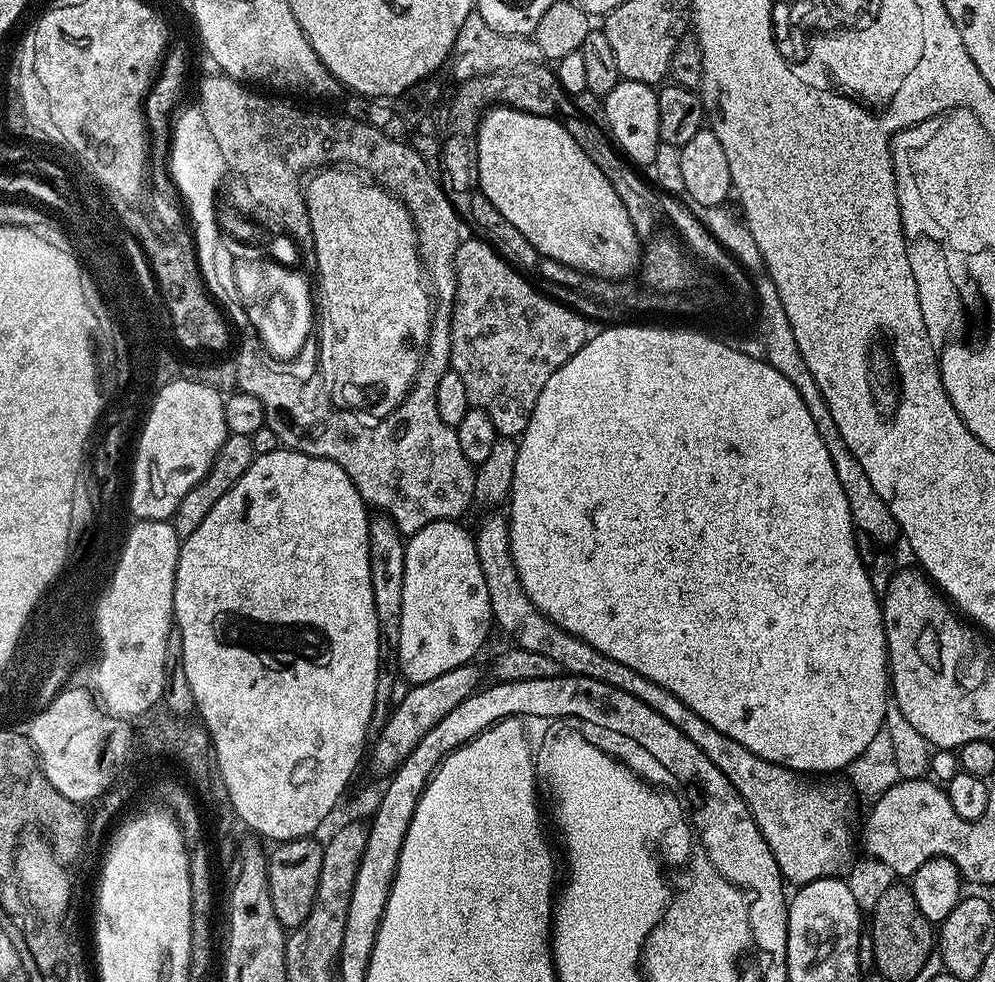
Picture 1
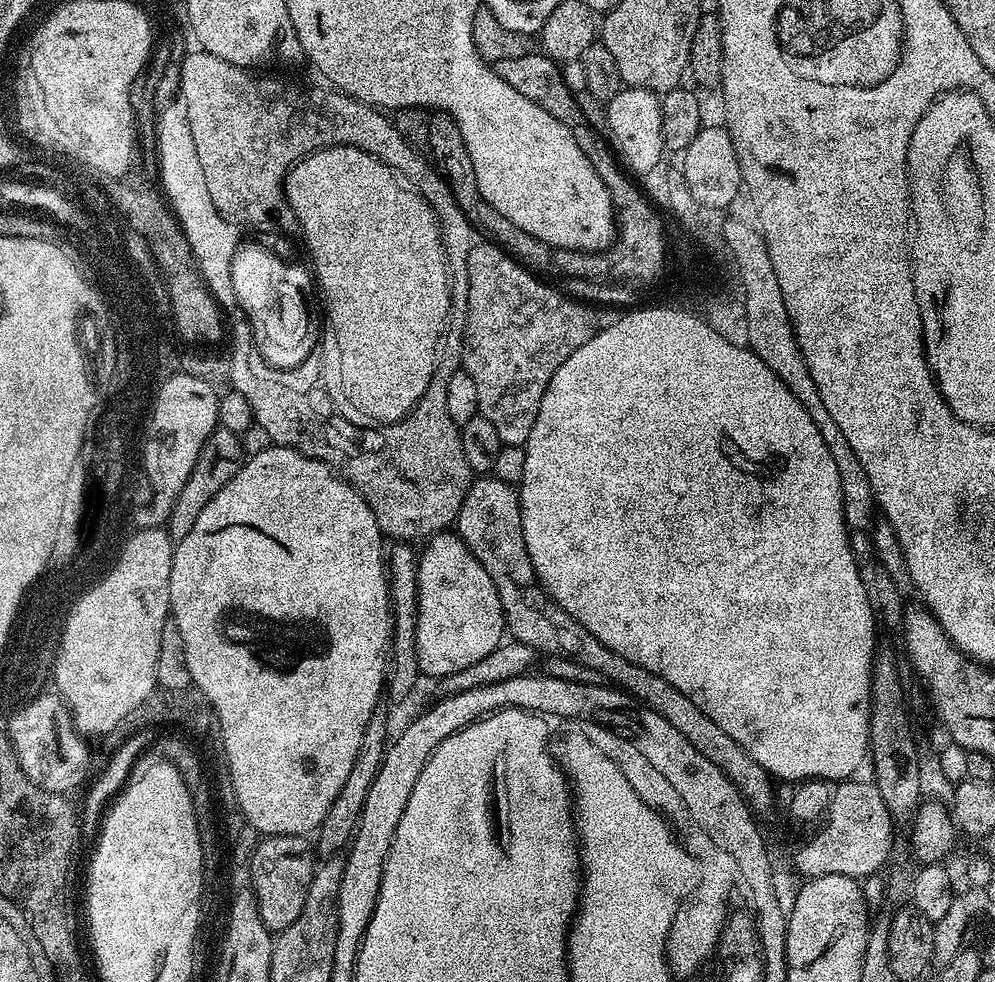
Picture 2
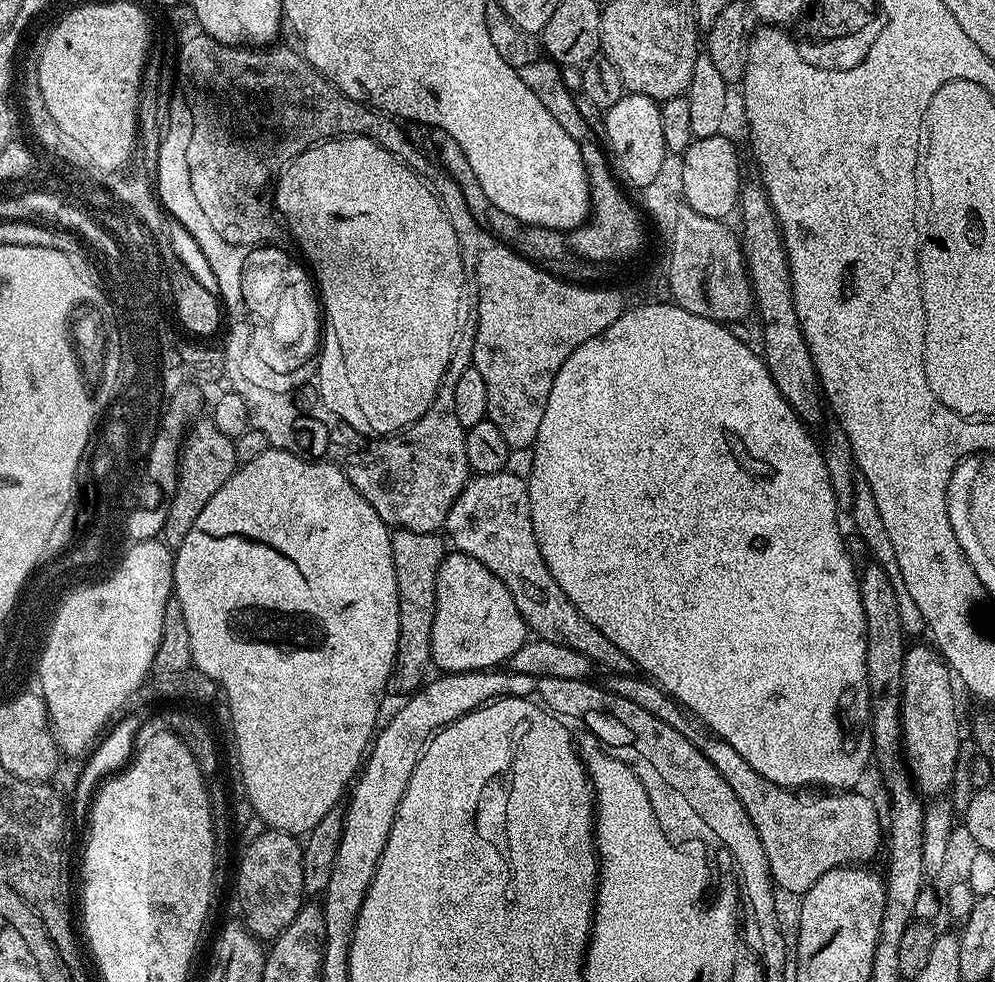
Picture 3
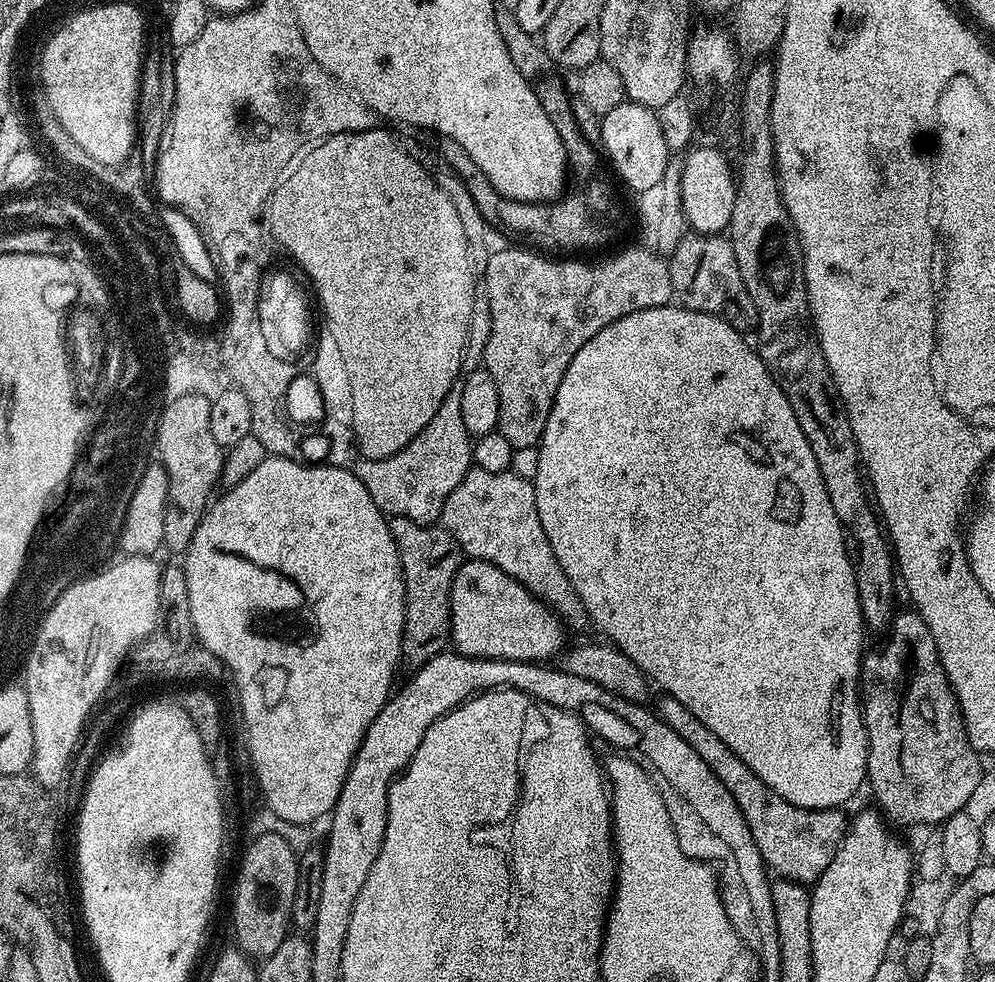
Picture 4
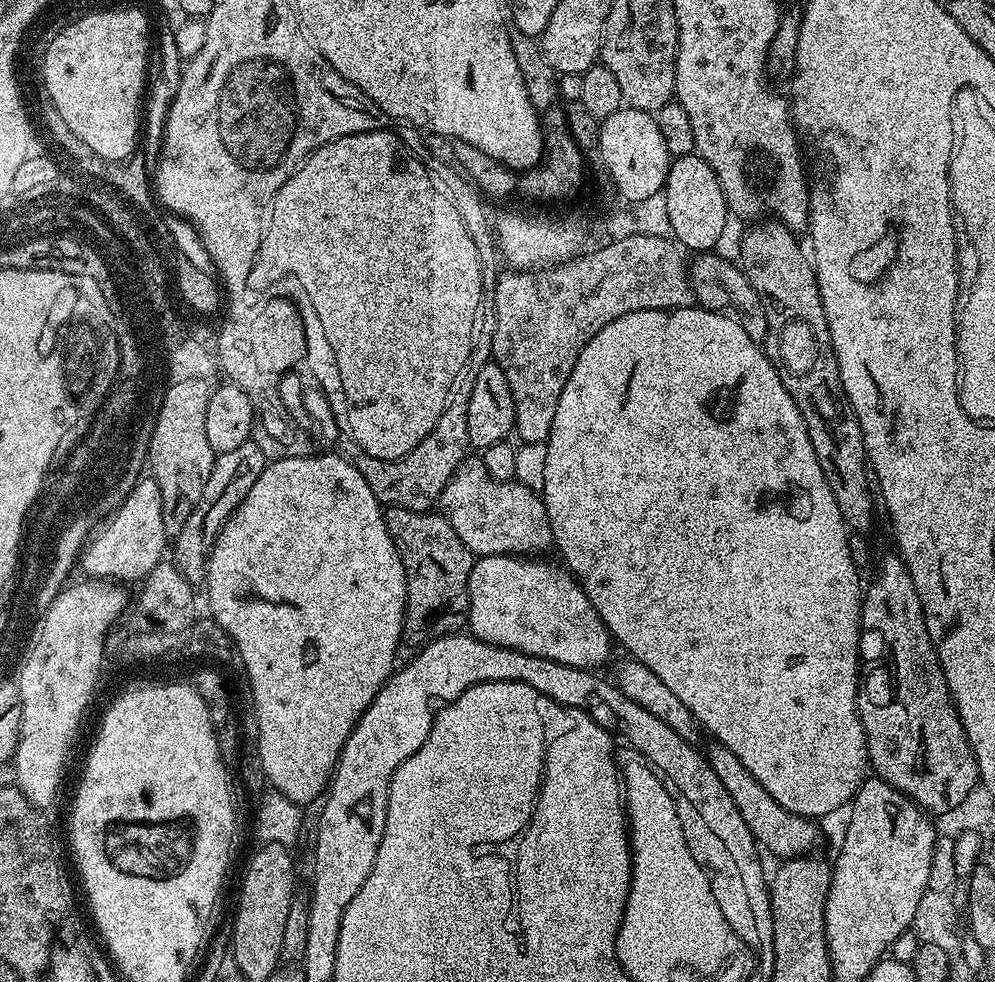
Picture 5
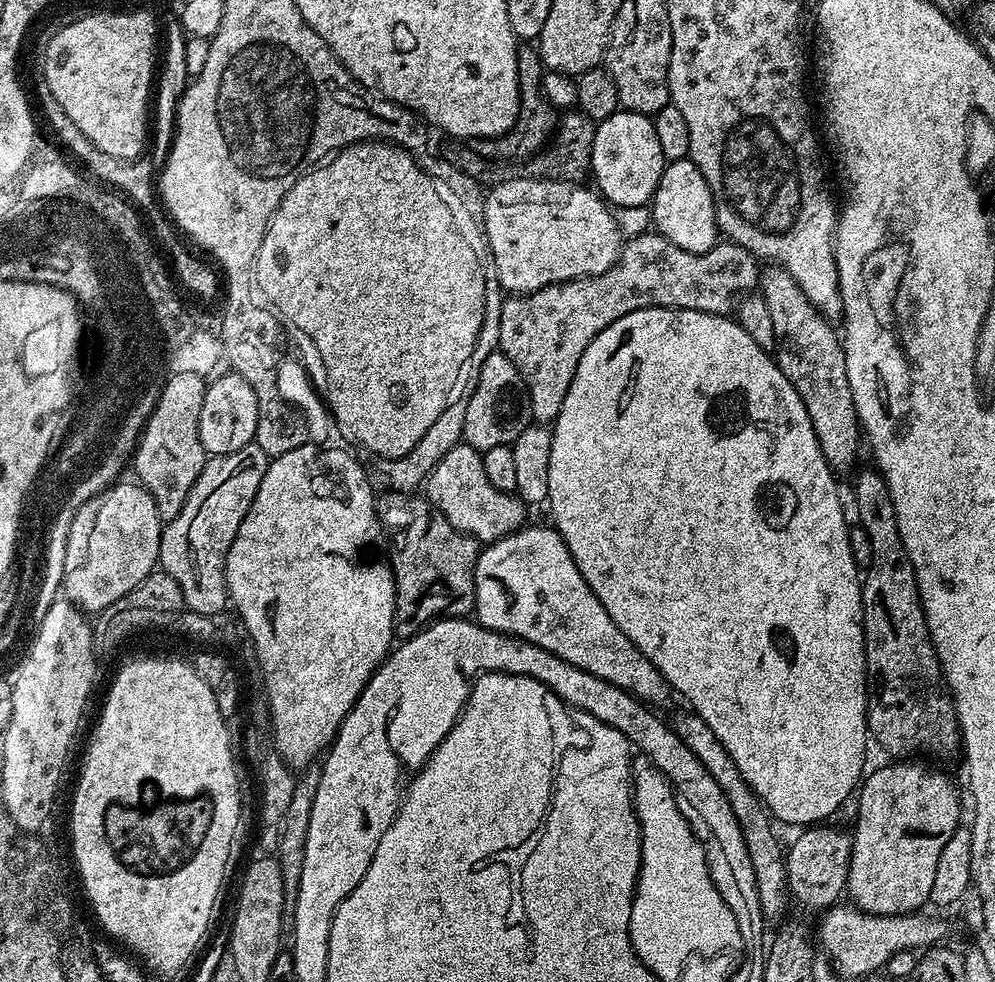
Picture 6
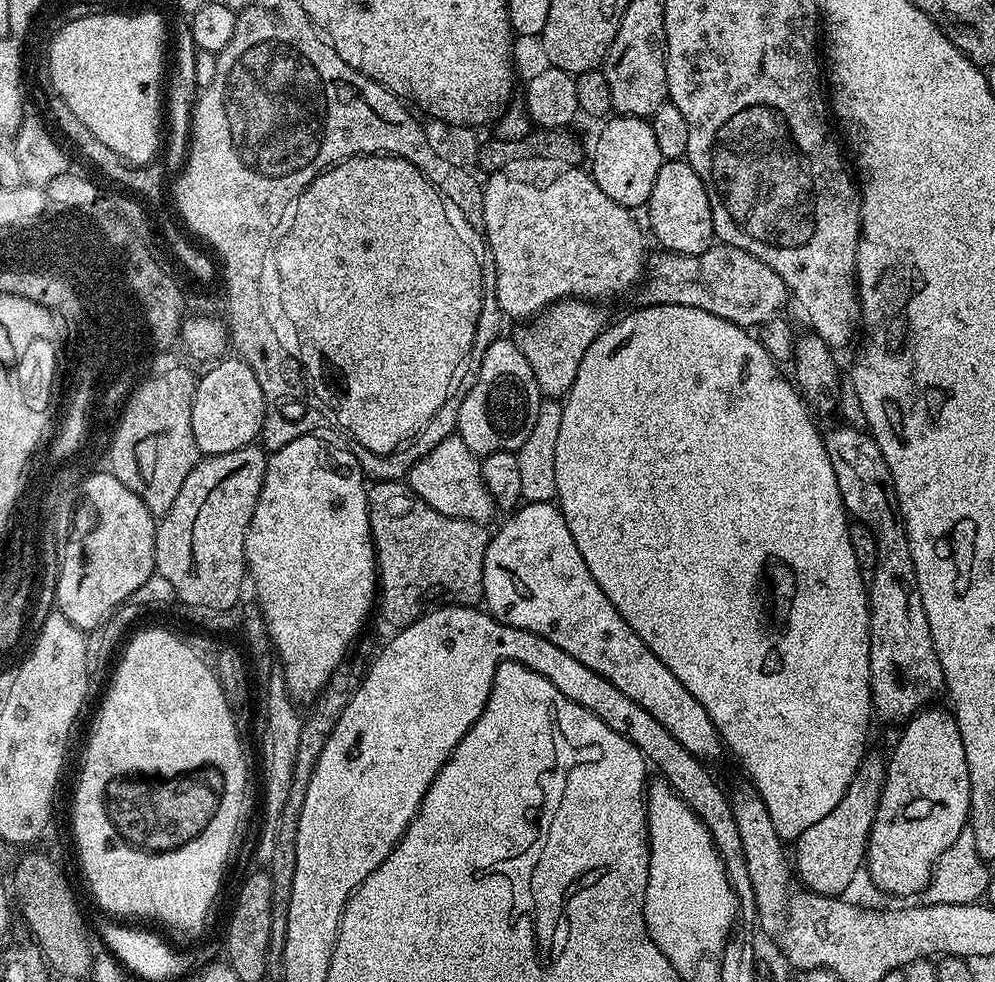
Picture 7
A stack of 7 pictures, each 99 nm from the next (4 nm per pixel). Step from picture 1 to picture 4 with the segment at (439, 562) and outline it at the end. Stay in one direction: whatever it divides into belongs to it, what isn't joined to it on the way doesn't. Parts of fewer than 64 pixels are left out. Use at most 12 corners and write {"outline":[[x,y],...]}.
{"outline":[[465,559],[450,590],[463,656],[548,662],[565,625],[510,574]]}

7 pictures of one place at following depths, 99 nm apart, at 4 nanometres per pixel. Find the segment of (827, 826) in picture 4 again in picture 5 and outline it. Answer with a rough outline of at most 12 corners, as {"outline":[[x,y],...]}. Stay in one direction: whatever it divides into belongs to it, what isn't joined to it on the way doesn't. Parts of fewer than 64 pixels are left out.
{"outline":[[725,744],[706,759],[757,845],[809,855],[815,819],[778,806]]}

